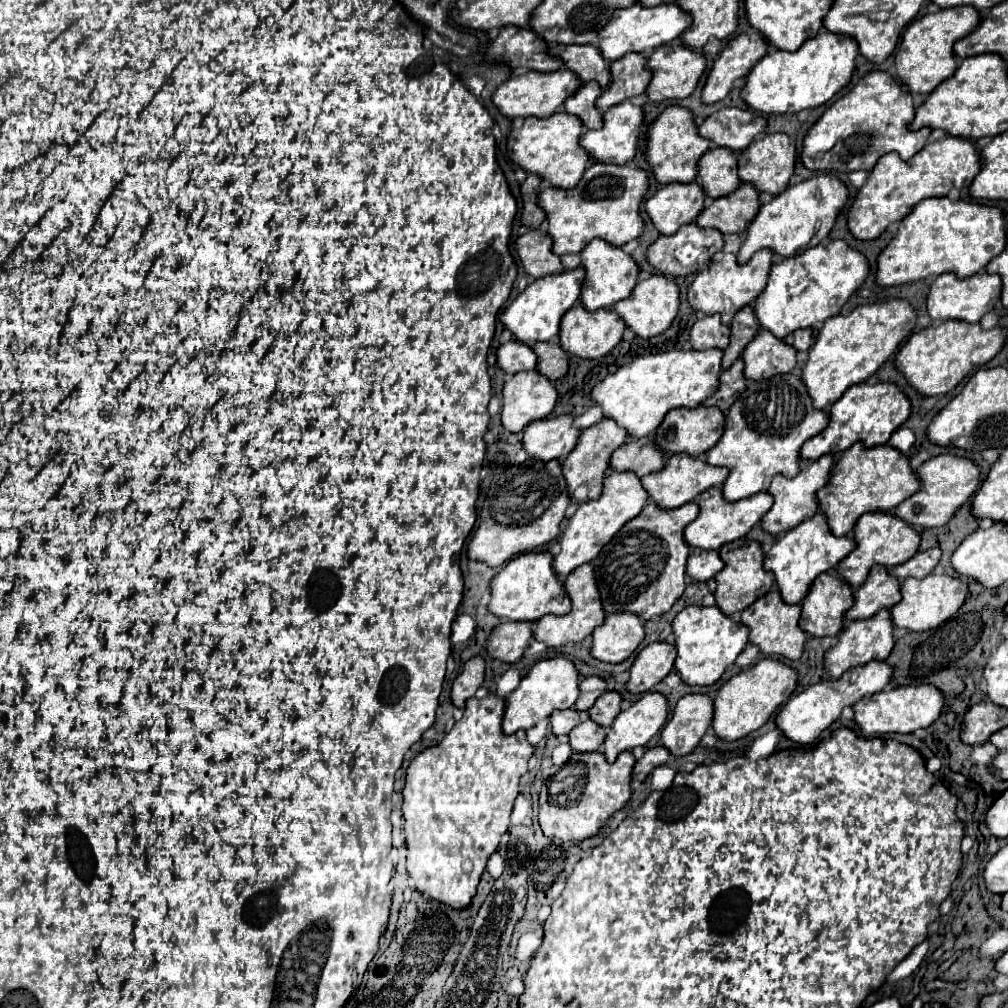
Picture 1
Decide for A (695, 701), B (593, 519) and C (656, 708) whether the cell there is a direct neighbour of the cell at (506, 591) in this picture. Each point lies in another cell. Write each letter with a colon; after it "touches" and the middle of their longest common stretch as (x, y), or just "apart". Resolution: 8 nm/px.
A: apart
B: touches (556, 571)
C: apart

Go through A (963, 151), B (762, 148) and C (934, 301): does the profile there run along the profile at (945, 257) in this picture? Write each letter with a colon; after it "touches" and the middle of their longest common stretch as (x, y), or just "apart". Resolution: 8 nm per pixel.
A: touches (920, 202)
B: apart
C: touches (957, 275)

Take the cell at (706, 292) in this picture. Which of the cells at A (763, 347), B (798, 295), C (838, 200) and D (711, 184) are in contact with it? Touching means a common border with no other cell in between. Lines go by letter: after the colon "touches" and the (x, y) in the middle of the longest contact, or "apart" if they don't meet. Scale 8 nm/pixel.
A: apart
B: touches (767, 281)
C: touches (754, 254)
D: apart

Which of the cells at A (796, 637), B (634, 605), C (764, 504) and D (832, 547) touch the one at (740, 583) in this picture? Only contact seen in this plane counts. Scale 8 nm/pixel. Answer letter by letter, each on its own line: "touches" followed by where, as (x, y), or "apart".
A: touches (757, 599)
B: apart
C: touches (731, 541)
D: touches (769, 569)

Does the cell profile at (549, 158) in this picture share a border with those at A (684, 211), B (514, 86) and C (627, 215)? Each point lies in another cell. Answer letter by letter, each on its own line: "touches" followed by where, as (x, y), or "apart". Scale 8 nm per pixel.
A: apart
B: touches (543, 117)
C: touches (571, 187)

